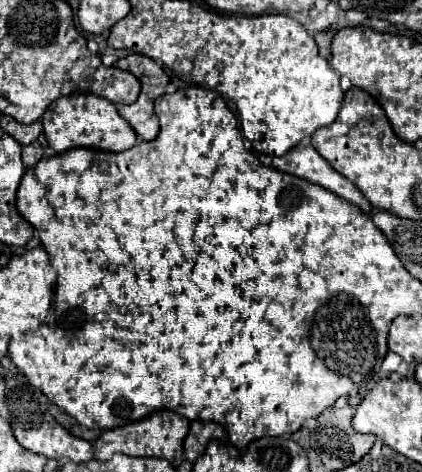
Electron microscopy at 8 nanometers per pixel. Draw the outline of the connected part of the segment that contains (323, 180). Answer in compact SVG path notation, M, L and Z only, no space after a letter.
M299 143L291 151L287 151L281 157L273 157L273 167L277 167L283 173L307 179L315 185L325 187L327 191L339 195L341 199L361 207L361 211L369 213L371 203L361 195L361 191L345 179L341 173L337 173L317 151L313 145Z

